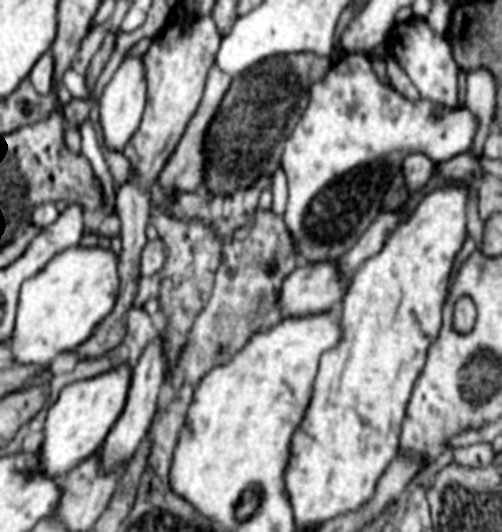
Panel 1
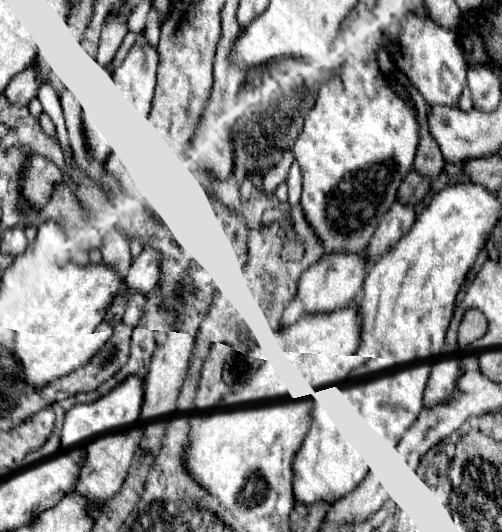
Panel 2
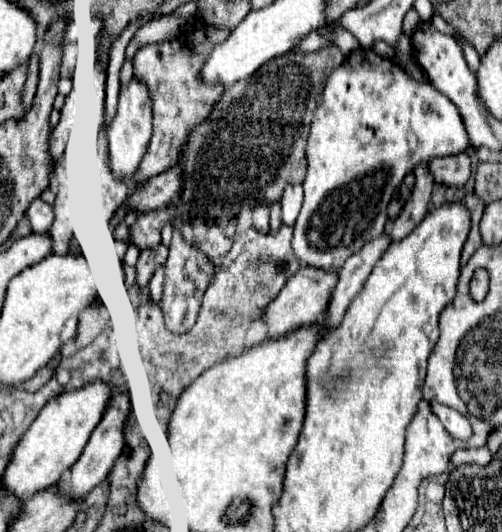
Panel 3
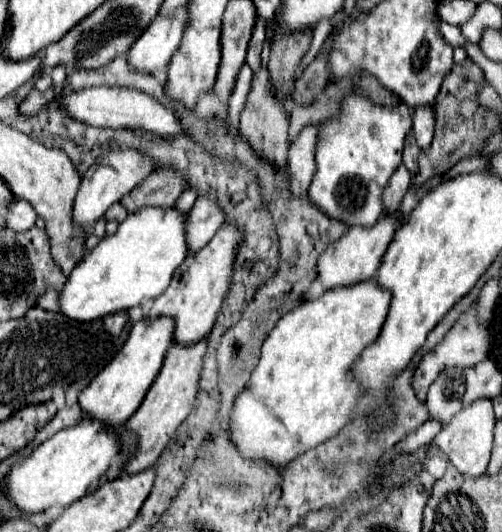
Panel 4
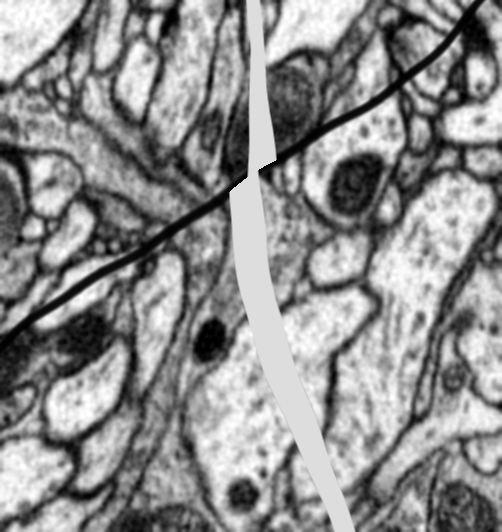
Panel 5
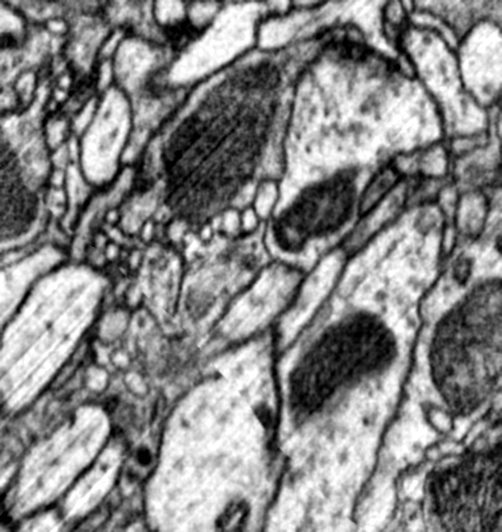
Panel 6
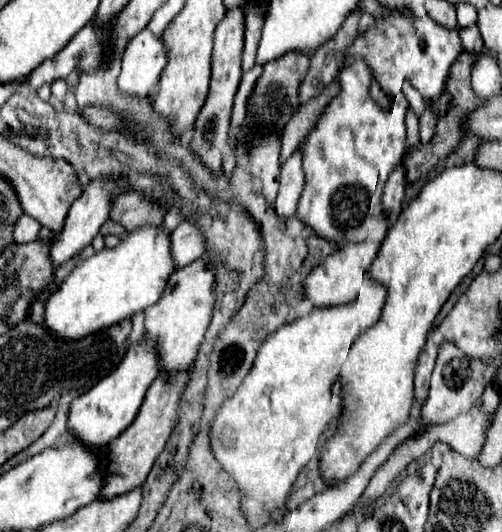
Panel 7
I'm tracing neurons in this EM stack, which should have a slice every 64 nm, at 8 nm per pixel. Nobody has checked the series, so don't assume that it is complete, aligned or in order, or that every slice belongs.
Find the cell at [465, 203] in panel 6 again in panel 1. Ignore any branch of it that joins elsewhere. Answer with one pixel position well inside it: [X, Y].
[501, 234]

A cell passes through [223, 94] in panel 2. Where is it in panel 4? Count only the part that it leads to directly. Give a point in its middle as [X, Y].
[239, 23]

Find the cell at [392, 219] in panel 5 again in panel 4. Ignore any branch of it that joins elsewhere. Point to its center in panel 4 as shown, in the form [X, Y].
[396, 190]

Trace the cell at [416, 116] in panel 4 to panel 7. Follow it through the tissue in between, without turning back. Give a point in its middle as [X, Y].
[428, 121]

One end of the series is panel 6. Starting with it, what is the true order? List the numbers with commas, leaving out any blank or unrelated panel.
6, 3, 1, 2, 5, 7, 4

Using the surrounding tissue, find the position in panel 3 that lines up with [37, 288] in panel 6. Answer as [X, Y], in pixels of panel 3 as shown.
[16, 283]

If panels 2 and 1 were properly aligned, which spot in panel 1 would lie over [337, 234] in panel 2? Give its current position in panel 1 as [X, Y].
[328, 236]

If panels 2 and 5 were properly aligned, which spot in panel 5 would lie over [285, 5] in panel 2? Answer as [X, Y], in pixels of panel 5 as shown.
[296, 8]

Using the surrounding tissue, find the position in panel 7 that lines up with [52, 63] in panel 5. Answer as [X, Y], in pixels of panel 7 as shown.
[52, 68]

